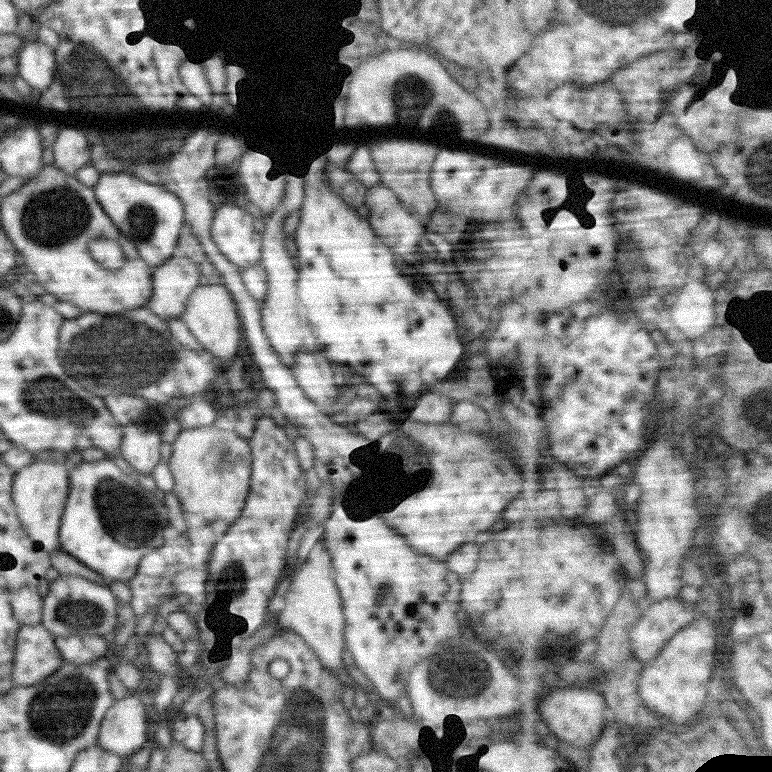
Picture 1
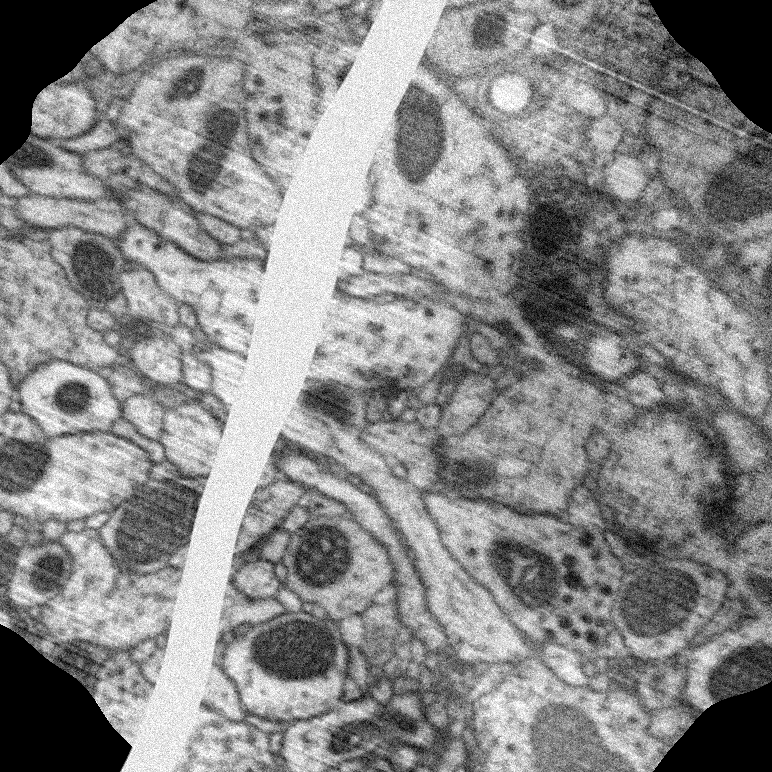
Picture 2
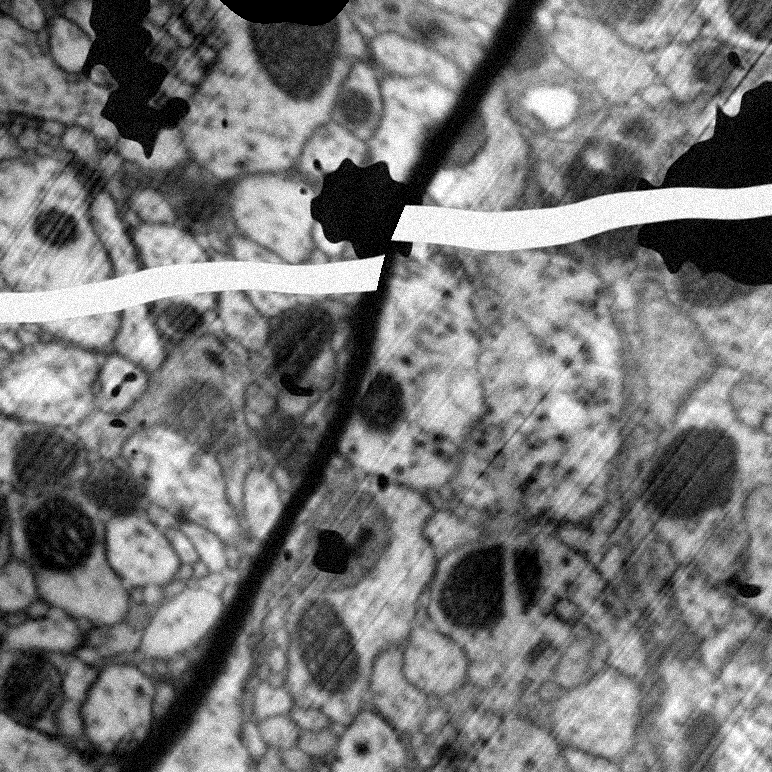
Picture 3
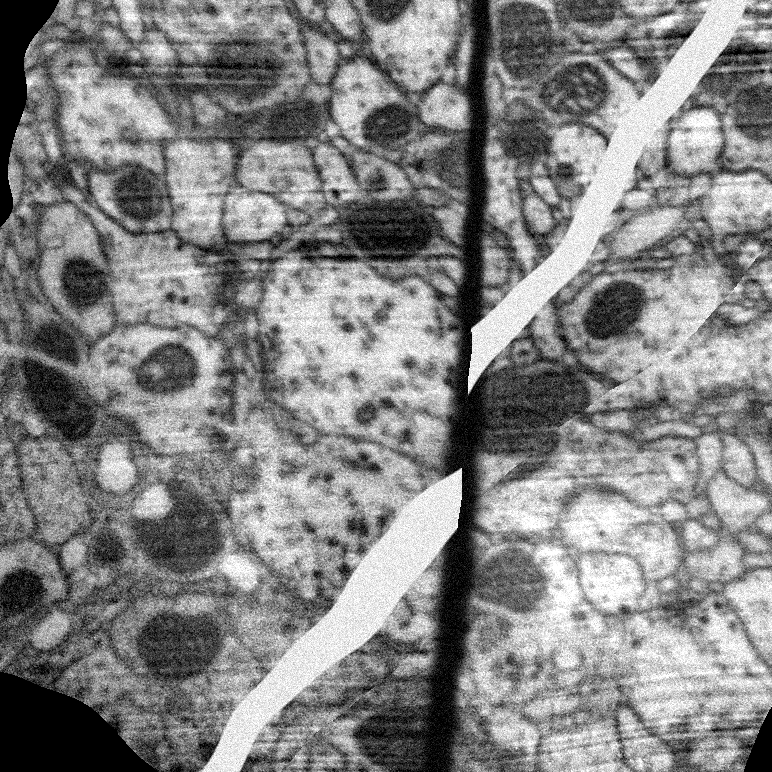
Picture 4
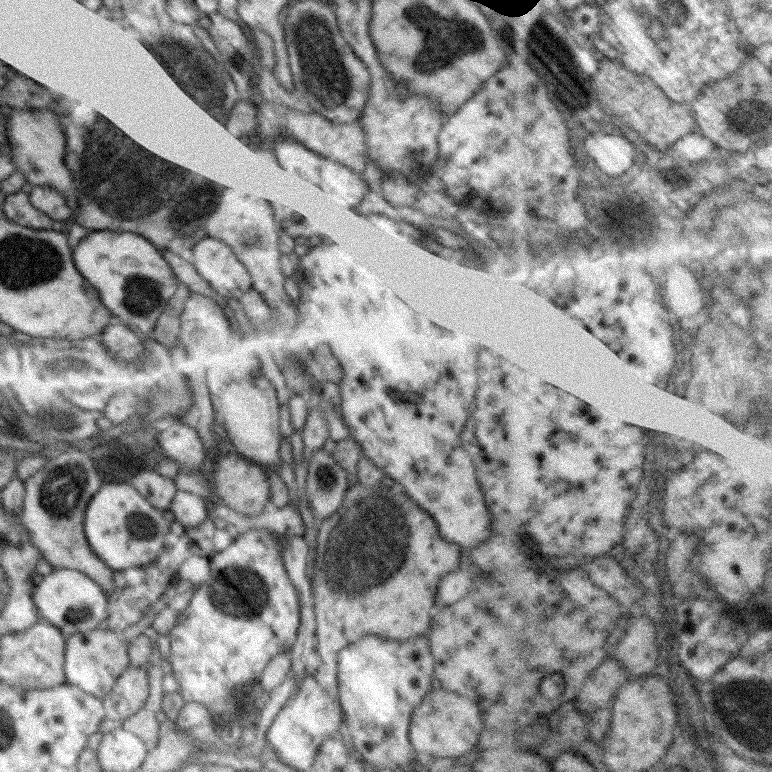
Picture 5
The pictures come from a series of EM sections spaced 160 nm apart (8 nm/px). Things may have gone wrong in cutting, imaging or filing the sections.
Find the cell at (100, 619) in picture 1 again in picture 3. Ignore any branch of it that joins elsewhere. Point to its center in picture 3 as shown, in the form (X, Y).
(44, 635)

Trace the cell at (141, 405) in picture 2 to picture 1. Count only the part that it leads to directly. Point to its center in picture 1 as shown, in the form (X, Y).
(173, 283)

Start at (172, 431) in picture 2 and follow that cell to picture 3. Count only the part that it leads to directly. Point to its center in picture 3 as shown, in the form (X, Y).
(244, 322)

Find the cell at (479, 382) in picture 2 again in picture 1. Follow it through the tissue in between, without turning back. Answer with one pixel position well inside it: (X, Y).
(426, 408)

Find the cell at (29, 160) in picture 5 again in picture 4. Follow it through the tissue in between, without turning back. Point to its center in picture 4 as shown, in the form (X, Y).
(324, 59)

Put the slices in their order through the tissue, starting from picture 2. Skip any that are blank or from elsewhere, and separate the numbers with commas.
2, 1, 5, 4, 3

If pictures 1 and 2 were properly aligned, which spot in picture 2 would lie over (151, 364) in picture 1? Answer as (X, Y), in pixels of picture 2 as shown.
(181, 507)

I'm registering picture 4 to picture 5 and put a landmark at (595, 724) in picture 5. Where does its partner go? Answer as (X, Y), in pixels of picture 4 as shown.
(577, 725)

